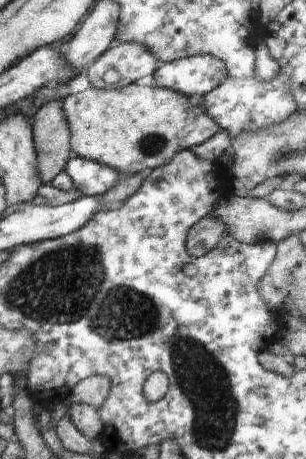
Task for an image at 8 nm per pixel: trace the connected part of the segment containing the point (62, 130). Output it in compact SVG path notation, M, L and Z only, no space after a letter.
M57 101L42 105L34 115L33 127L42 182L50 183L66 169L72 156L71 130L64 108Z

